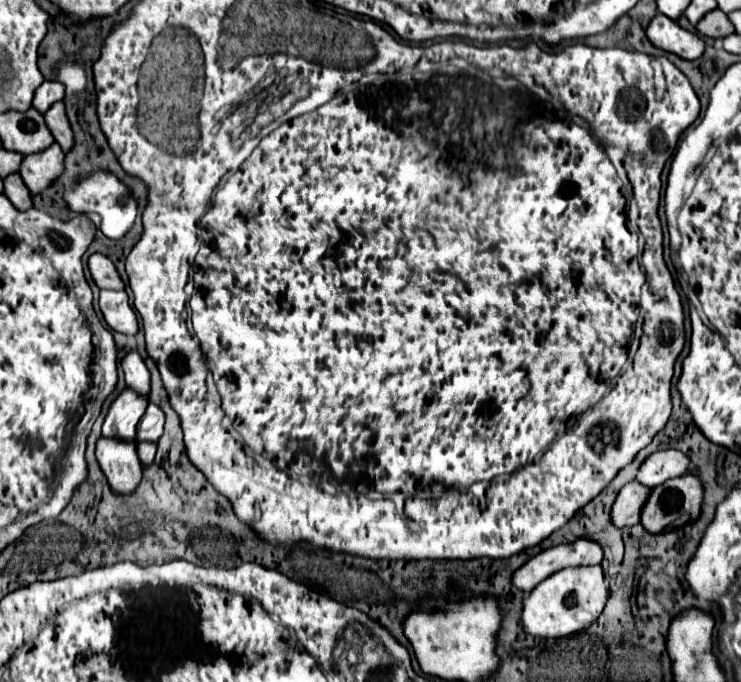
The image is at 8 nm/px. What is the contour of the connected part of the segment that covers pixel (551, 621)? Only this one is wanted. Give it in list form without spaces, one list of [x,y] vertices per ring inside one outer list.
[[[601,565],[567,567],[541,581],[531,593],[523,597],[521,625],[525,633],[535,637],[567,637],[587,629],[603,611],[607,587]]]

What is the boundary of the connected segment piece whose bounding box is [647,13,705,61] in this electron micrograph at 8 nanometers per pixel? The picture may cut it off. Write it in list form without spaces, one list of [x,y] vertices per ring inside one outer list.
[[[657,13],[651,19],[651,23],[647,27],[647,37],[655,47],[675,53],[689,61],[699,57],[705,49],[705,43],[695,33],[681,29],[673,19],[669,19],[661,13]]]

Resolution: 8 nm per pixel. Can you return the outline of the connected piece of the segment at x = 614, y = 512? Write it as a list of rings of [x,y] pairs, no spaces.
[[[635,481],[627,483],[619,493],[617,499],[611,505],[609,521],[613,527],[629,527],[639,523],[639,509],[643,507],[643,501],[647,499],[649,489],[643,489],[641,485],[635,485]]]

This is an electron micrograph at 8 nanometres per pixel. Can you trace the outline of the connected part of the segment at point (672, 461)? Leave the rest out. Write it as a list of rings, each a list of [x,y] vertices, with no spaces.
[[[665,449],[665,451],[657,451],[651,453],[641,467],[637,469],[637,477],[635,481],[641,483],[643,487],[655,487],[671,477],[679,477],[685,475],[689,467],[689,459],[677,451],[677,449]]]

